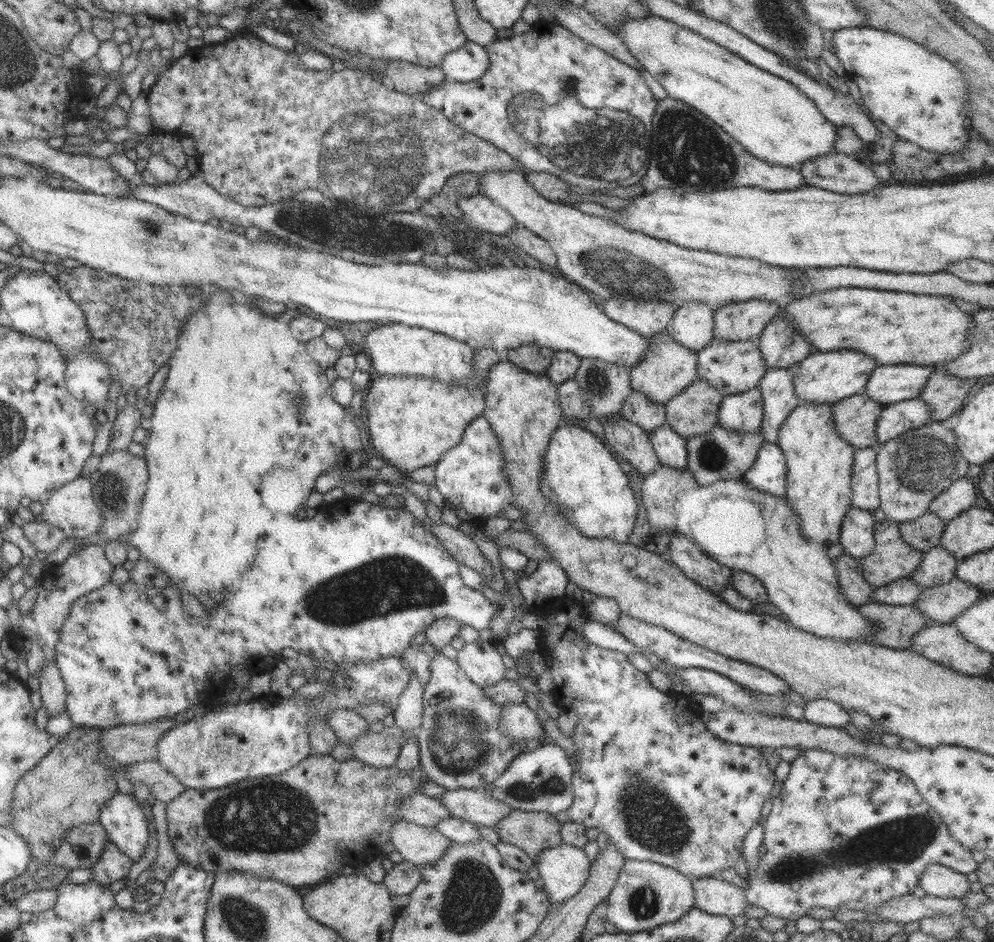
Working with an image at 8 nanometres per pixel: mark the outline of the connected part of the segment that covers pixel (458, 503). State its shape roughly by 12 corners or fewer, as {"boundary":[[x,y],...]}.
{"boundary":[[483,415],[442,454],[435,485],[479,528],[515,504]]}

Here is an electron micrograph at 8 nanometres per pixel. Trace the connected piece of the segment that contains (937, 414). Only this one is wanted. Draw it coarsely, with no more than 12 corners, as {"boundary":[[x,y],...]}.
{"boundary":[[932,371],[918,397],[930,422],[960,411],[978,378]]}

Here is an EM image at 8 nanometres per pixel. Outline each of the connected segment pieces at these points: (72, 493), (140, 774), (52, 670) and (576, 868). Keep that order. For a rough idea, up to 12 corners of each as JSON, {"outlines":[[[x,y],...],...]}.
{"outlines":[[[89,477],[75,478],[42,505],[43,522],[70,539],[103,522]],[[159,761],[122,765],[131,783],[143,782],[158,802],[186,786]],[[55,662],[44,663],[42,705],[52,716],[67,709],[65,682]],[[562,843],[535,866],[551,904],[573,898],[591,868],[584,848]]]}

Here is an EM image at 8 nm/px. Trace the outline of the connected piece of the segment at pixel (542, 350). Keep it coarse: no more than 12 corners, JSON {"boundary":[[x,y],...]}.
{"boundary":[[538,344],[509,349],[508,361],[532,374],[546,374],[552,348]]}

